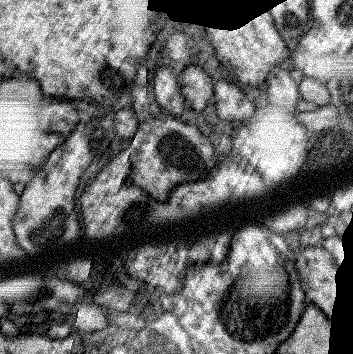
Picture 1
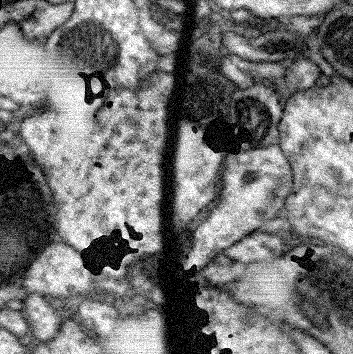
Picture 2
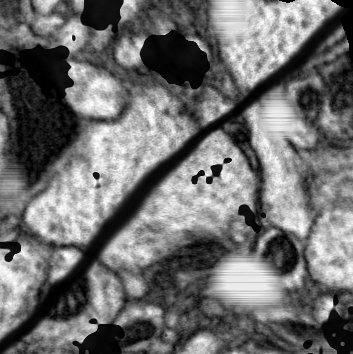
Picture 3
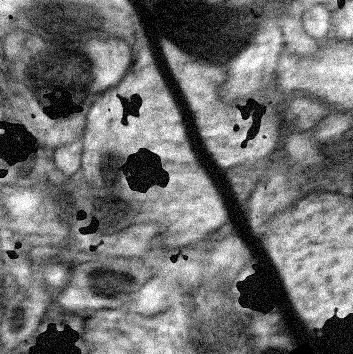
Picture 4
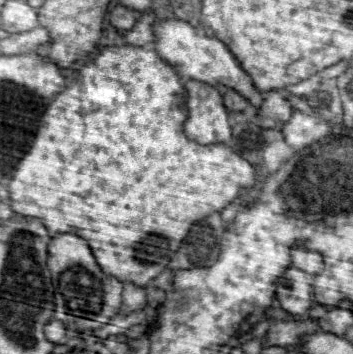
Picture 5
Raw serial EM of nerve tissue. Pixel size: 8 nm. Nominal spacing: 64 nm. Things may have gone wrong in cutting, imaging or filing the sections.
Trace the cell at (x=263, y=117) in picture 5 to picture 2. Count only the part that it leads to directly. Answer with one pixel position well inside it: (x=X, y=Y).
(x=221, y=271)

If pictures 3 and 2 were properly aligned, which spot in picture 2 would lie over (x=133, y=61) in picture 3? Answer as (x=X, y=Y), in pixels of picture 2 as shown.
(x=98, y=310)

